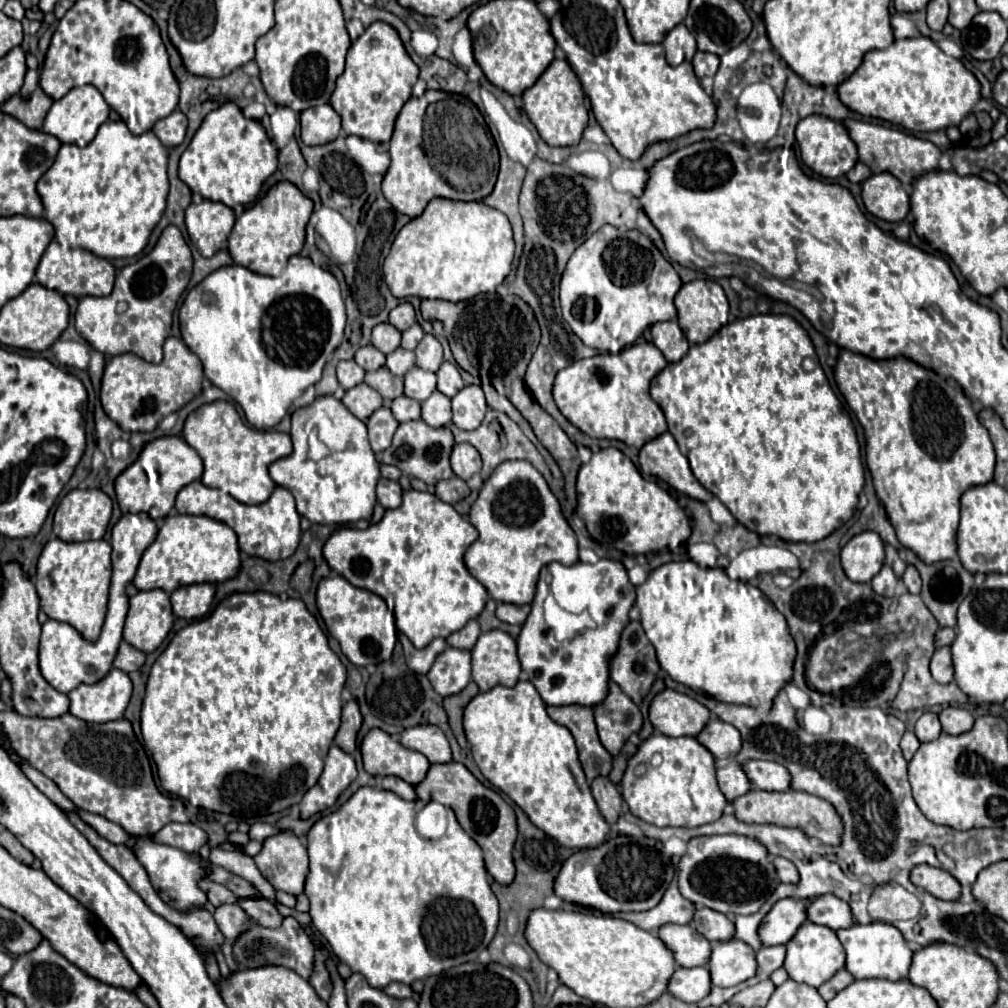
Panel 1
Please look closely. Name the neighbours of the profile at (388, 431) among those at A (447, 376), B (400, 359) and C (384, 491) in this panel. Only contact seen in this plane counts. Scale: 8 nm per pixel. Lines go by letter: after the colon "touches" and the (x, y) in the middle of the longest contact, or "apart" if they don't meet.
A: apart
B: apart
C: apart

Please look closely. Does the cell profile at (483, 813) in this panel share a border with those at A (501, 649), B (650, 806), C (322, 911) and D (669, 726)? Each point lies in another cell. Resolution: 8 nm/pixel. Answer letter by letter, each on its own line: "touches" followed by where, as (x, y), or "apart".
A: apart
B: apart
C: touches (471, 838)
D: apart

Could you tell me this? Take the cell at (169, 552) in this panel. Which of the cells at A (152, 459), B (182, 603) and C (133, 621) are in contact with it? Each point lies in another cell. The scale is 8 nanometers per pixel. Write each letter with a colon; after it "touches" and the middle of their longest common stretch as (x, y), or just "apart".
A: touches (165, 515)
B: touches (192, 584)
C: touches (155, 588)

